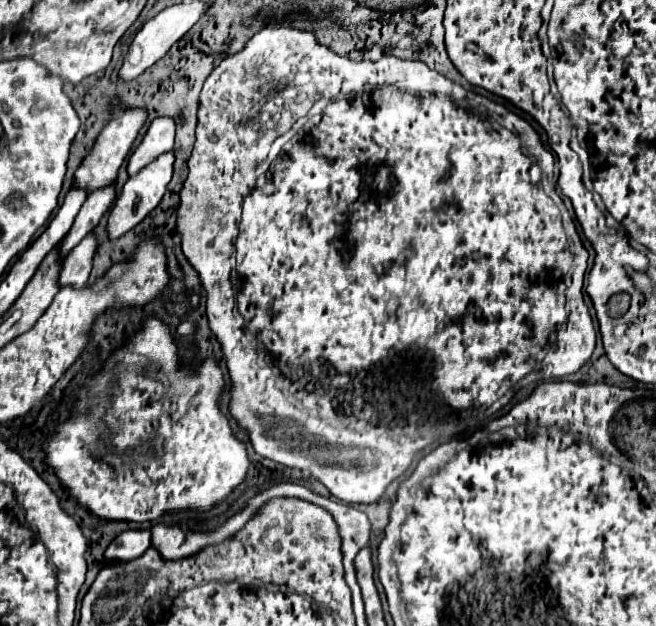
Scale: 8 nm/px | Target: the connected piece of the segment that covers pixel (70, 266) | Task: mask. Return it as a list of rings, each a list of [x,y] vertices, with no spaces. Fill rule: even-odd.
[[[90,232],[72,252],[66,256],[62,264],[62,286],[74,286],[82,288],[88,282],[88,276],[92,272],[92,262],[98,250],[98,240]]]

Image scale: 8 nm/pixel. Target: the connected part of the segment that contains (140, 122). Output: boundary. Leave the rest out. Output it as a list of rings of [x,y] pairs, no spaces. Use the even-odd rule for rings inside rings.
[[[128,108],[128,110],[124,110],[120,116],[116,116],[112,122],[108,122],[108,124],[104,126],[104,130],[100,132],[100,136],[98,136],[94,148],[92,148],[90,154],[82,160],[80,168],[76,170],[76,174],[74,174],[76,182],[78,182],[80,186],[86,186],[88,192],[92,192],[92,190],[96,190],[96,188],[100,188],[100,186],[112,184],[112,182],[116,180],[116,176],[118,176],[118,168],[122,166],[126,154],[130,152],[130,148],[132,148],[132,144],[134,144],[138,132],[140,132],[140,128],[144,126],[146,118],[148,118],[148,110],[146,110],[146,108]]]

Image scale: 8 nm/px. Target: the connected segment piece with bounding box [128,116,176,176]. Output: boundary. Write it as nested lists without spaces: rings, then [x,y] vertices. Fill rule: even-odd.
[[[168,116],[152,120],[142,144],[134,150],[134,154],[128,160],[128,174],[134,176],[140,168],[156,160],[166,150],[174,148],[174,134],[176,134],[176,122]]]

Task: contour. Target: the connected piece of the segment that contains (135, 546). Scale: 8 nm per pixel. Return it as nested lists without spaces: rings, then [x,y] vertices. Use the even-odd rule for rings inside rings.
[[[124,530],[106,548],[106,558],[116,558],[120,562],[134,560],[150,548],[150,530]]]

